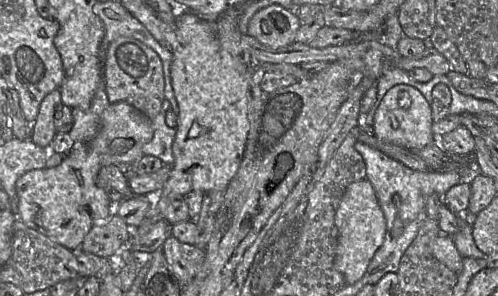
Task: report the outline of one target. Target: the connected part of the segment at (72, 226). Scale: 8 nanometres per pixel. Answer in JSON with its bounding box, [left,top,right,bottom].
[16,102,153,250]

